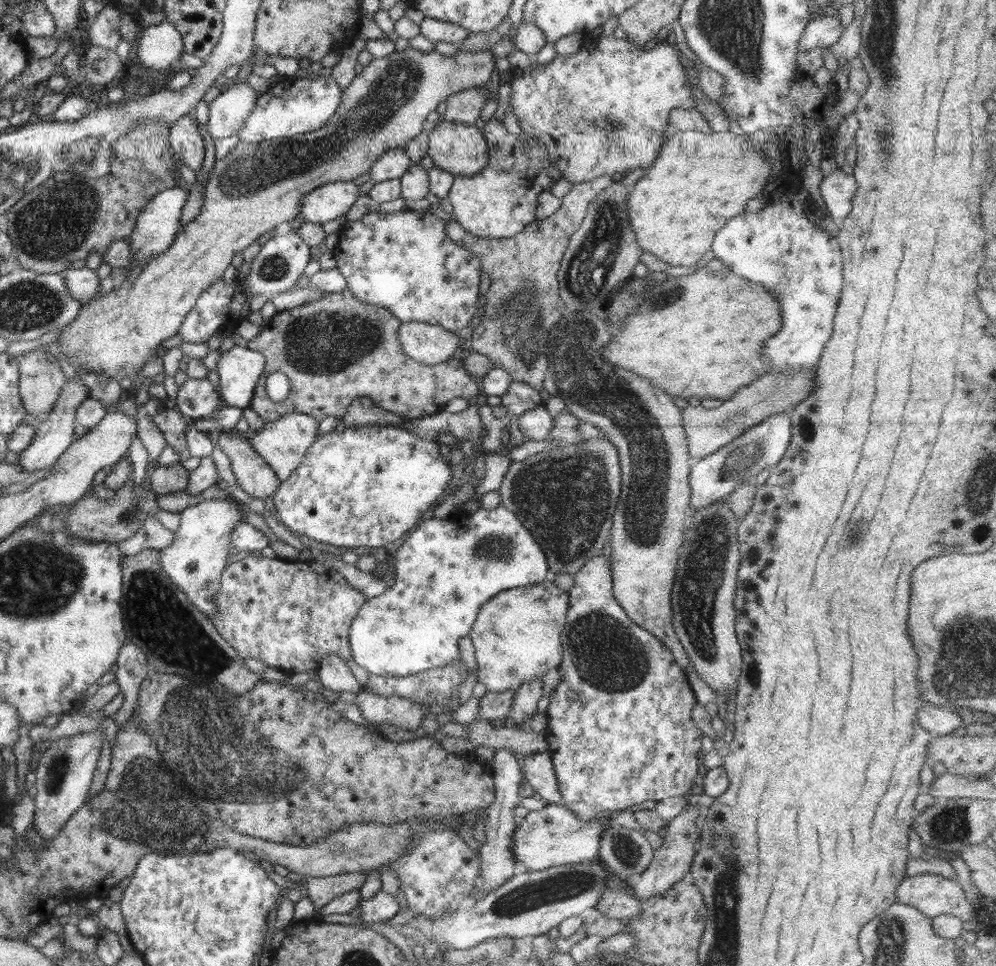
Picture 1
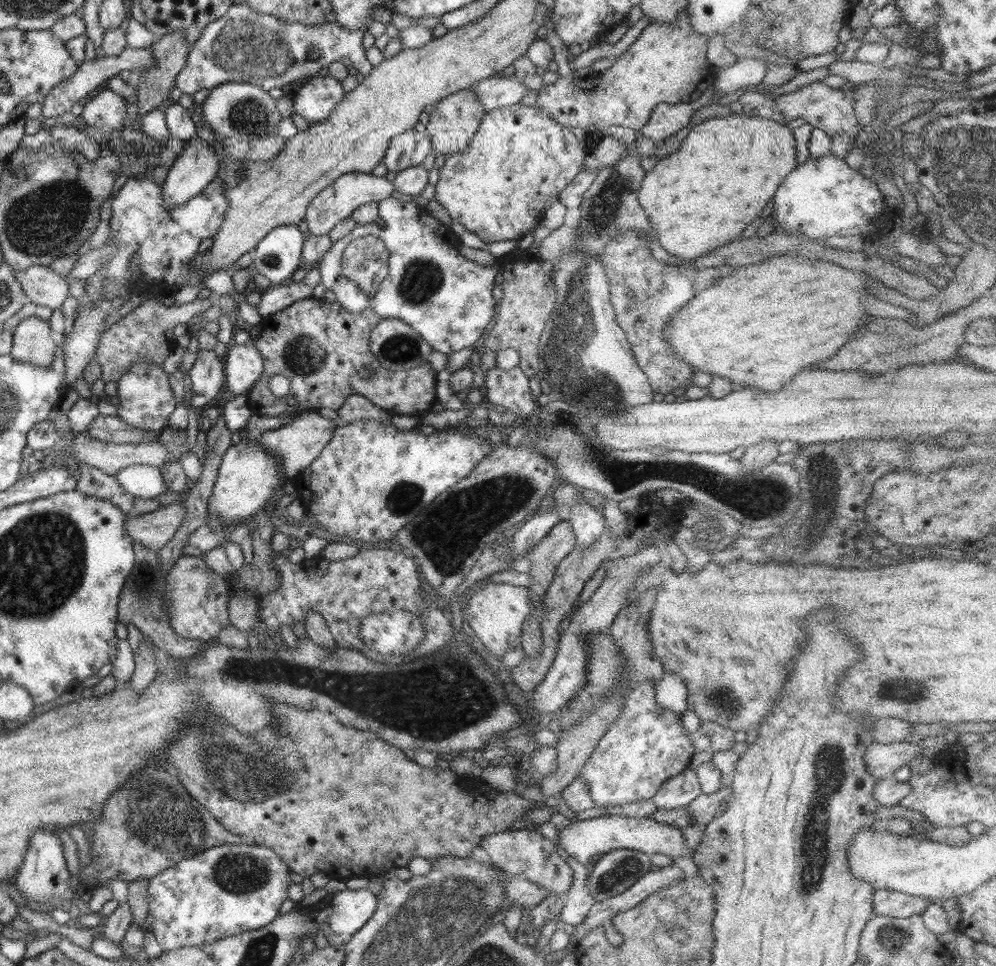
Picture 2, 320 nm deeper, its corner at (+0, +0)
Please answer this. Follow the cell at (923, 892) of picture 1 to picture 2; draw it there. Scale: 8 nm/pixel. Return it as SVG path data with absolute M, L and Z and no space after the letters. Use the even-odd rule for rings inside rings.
M875 890L873 894L873 914L904 918L920 915L931 901L922 896L910 896L896 890Z

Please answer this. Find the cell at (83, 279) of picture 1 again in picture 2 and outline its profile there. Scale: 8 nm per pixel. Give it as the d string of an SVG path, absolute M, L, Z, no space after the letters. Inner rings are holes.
M32 266L29 269L14 271L25 295L34 304L61 308L64 299L70 296L66 277L56 274L50 267Z

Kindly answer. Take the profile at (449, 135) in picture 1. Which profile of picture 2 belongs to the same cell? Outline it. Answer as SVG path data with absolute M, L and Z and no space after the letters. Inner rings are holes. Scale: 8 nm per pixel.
M462 89L454 94L445 96L432 104L426 132L430 136L432 148L436 153L451 155L468 148L474 133L478 130L485 115L483 104L478 100L474 89Z

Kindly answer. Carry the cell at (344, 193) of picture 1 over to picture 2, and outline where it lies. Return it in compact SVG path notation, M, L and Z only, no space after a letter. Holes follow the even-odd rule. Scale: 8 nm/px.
M352 171L342 174L334 183L324 188L324 191L318 193L316 197L308 204L304 221L308 223L308 234L322 236L330 233L342 220L351 217L356 208L366 203L376 202L392 197L395 194L394 185L386 177L375 176L370 173Z

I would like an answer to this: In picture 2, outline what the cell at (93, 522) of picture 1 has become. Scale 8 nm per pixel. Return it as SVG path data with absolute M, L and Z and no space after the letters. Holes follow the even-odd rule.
M184 501L171 503L164 508L160 506L156 510L146 514L135 514L130 511L126 512L125 527L127 528L130 538L155 551L161 549L167 542L170 542L170 540L174 538L177 530L182 526L186 514L183 503Z

